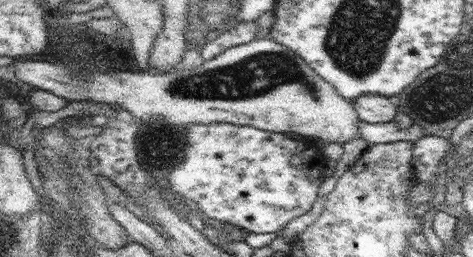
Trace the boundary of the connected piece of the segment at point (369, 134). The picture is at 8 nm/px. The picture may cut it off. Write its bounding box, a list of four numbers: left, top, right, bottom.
[359,121,425,144]

